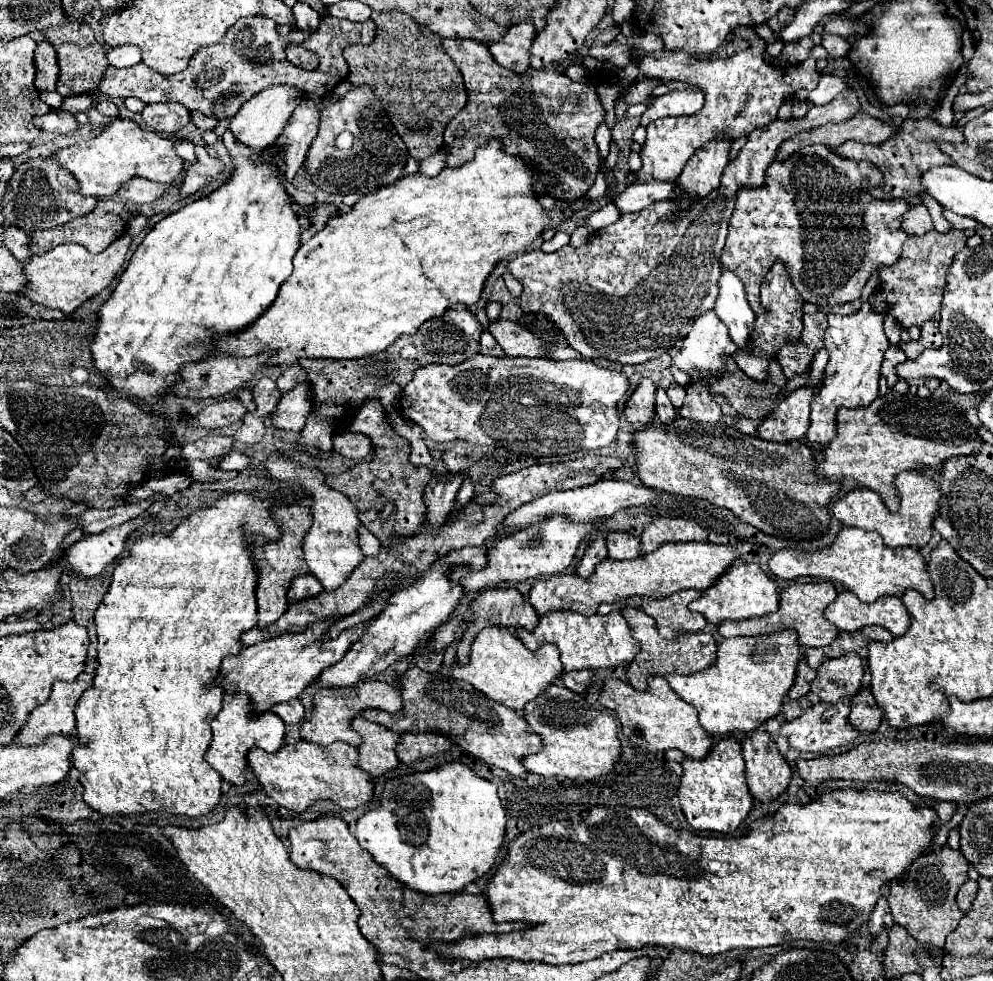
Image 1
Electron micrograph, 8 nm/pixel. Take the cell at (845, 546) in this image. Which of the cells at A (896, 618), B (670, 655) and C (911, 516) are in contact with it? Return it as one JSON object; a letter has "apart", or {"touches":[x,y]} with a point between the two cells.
{"A":{"touches":[867,602]},"B":"apart","C":{"touches":[881,537]}}

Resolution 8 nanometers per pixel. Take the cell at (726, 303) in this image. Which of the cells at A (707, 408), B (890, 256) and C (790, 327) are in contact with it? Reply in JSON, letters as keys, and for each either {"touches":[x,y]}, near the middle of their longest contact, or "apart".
{"A":"apart","B":{"touches":[743,285]},"C":{"touches":[753,327]}}

